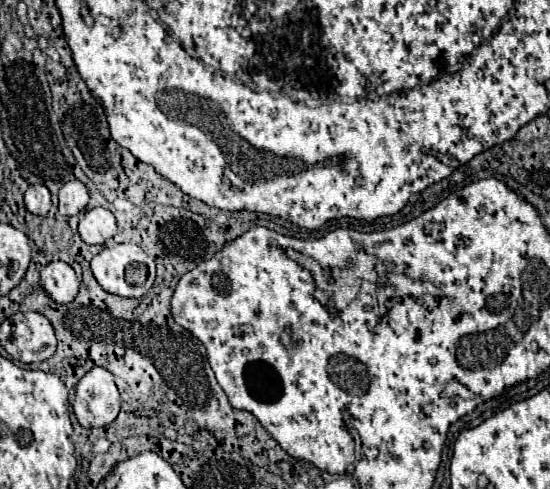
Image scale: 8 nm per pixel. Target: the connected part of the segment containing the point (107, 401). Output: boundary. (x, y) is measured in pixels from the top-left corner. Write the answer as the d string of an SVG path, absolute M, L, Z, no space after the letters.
M92 367L80 379L72 407L78 423L86 429L110 425L120 413L120 393L114 375L104 367Z

